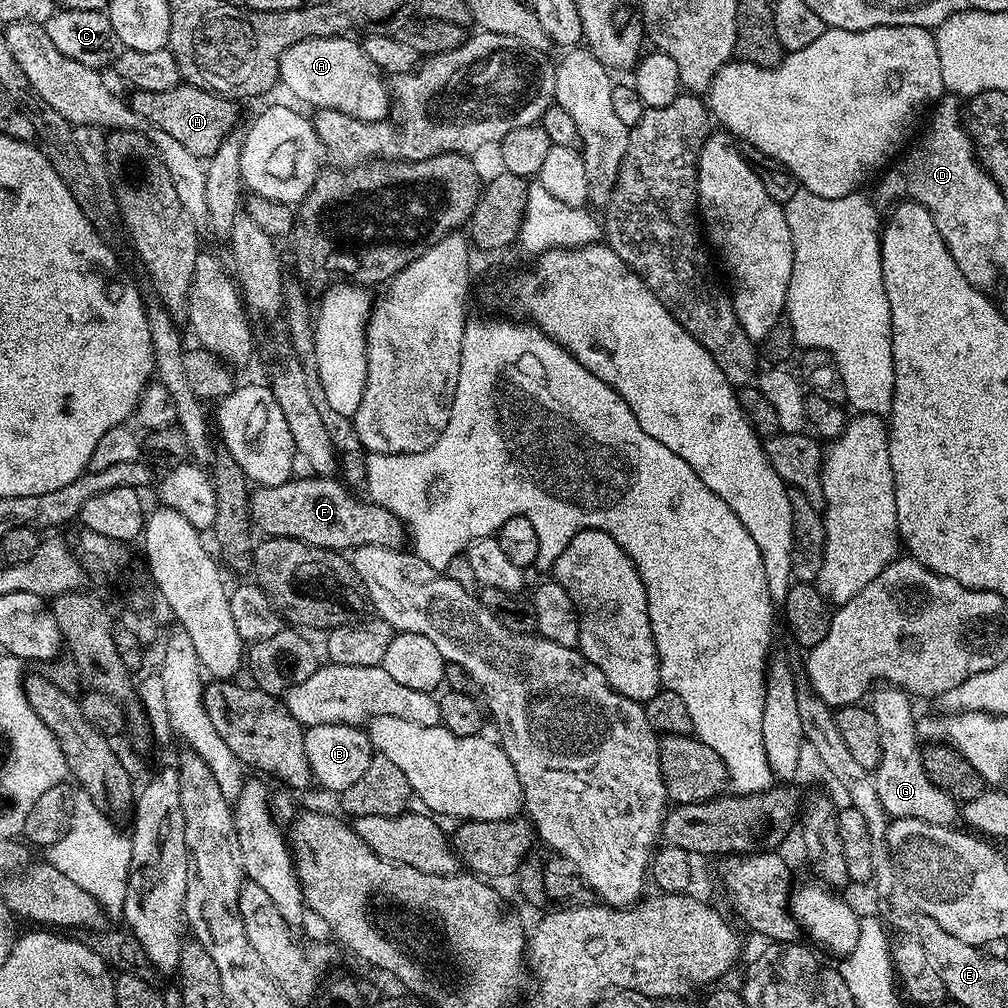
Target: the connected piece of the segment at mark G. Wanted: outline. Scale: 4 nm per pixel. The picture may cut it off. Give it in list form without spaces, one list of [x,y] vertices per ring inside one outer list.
[[[895,686],[877,687],[871,696],[870,707],[880,733],[880,761],[874,769],[874,779],[884,811],[892,818],[918,818],[931,824],[951,825],[958,816],[958,802],[932,784],[926,774],[922,744],[916,735],[917,717],[912,716],[913,697]]]

